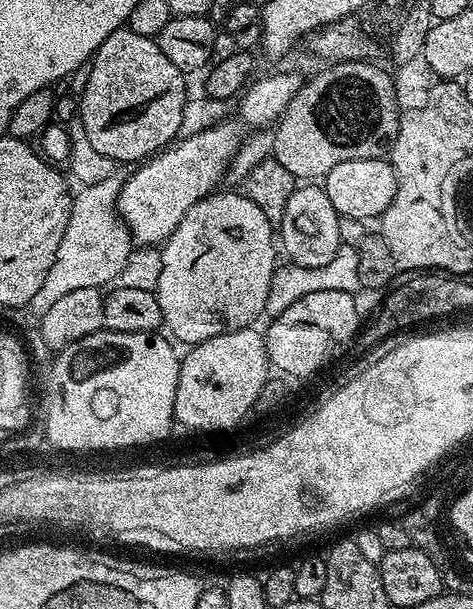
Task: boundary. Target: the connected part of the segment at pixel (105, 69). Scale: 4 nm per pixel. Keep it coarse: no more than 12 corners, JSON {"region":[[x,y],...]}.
{"region":[[117,28],[88,61],[77,123],[99,154],[171,143],[187,77]]}

